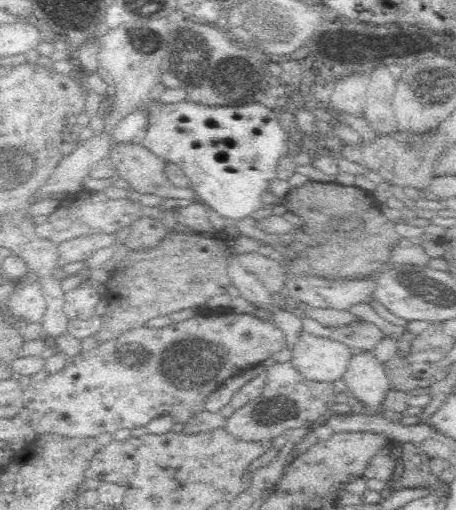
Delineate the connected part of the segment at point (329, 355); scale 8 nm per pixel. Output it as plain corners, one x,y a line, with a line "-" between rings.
301,333
301,339
291,349
291,364
302,377
313,382
342,380
351,361
351,351
345,345
309,333

